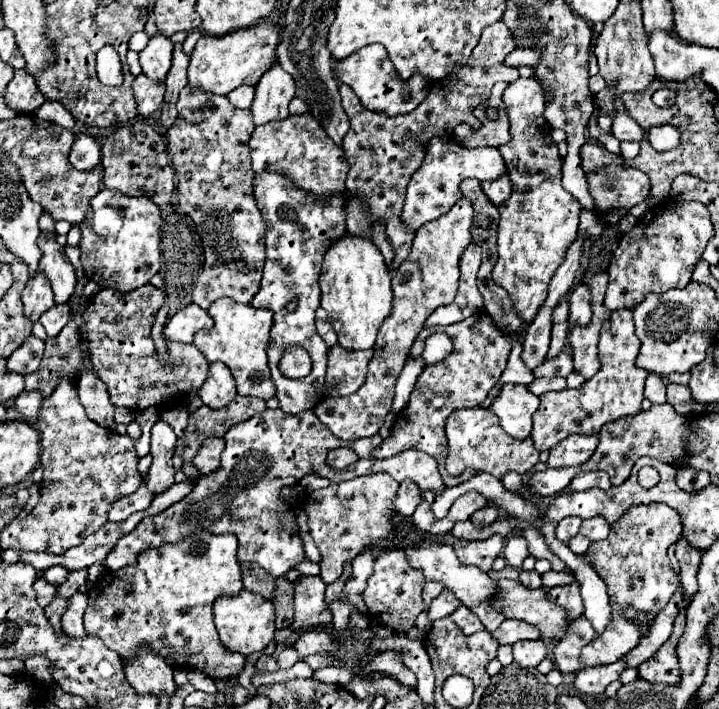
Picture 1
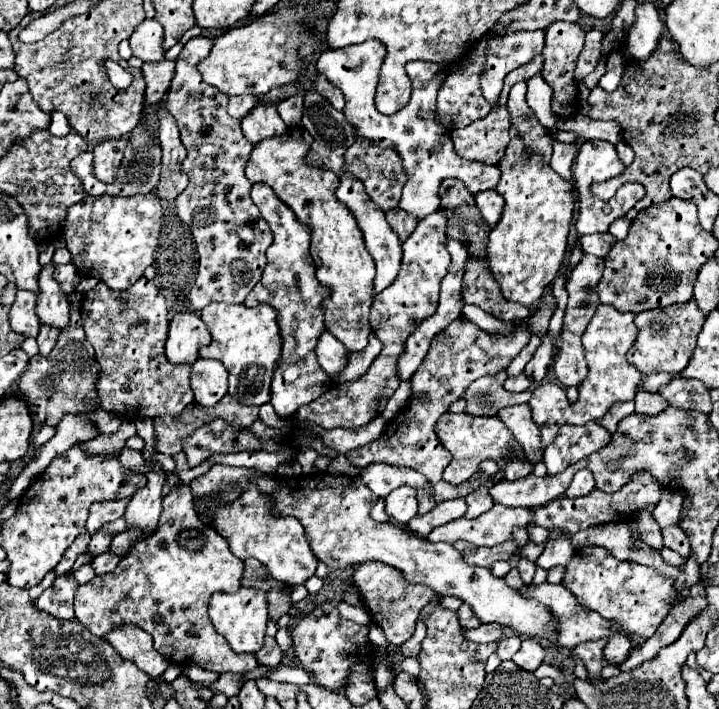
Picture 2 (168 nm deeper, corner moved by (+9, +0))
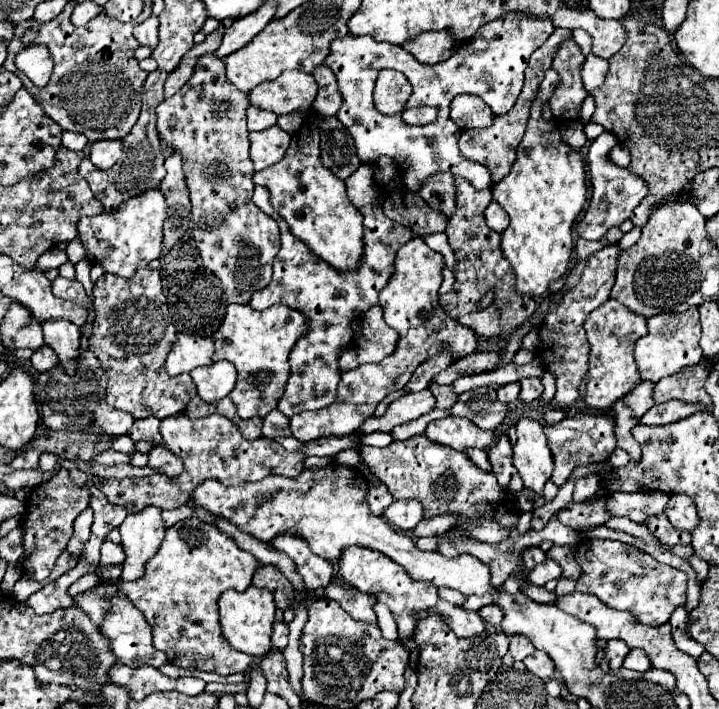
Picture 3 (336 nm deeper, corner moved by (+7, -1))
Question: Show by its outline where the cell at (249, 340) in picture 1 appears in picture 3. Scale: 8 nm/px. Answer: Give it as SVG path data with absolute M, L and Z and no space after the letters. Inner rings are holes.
M229 304L225 320L215 332L215 360L229 360L239 376L235 390L229 394L237 406L237 416L249 420L253 416L265 418L271 410L277 408L279 398L285 392L289 380L289 352L295 342L309 332L309 320L305 314L287 308L283 304L273 304L267 310L255 310L249 304Z

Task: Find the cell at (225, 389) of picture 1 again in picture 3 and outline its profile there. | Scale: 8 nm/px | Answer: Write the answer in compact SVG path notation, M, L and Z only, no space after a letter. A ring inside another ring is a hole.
M215 362L211 366L195 368L191 372L191 378L197 384L199 396L205 402L215 402L219 398L225 398L233 390L237 372L229 362Z

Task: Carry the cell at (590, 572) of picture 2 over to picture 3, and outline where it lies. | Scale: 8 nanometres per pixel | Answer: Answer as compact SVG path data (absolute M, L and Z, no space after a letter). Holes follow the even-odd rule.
M585 538L577 544L575 558L583 568L577 580L577 592L593 594L603 604L615 610L631 612L639 622L649 626L665 624L677 606L685 604L687 578L681 570L657 562L653 556L641 552L635 546L617 540L593 540Z

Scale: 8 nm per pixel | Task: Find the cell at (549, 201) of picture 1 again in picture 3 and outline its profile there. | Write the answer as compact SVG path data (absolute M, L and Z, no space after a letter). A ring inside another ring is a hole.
M551 68L545 72L545 80L541 82L531 108L525 136L517 148L517 160L511 172L493 186L493 200L497 200L511 218L509 228L501 234L503 254L515 270L517 292L531 296L545 294L549 282L567 272L573 252L573 222L587 200L585 160L581 152L569 148L563 142L559 128L541 116L559 78L561 76Z

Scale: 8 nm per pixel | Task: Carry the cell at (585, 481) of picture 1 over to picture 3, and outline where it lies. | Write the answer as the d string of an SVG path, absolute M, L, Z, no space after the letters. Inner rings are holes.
M587 474L583 478L575 480L575 492L573 492L573 502L583 502L591 498L599 490L599 476L597 474Z

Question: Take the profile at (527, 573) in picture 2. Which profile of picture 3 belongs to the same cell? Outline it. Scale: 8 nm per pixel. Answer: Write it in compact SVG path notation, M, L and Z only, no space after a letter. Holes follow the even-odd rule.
M527 548L523 552L523 564L527 570L533 570L537 564L545 562L545 558L547 558L547 554L541 548Z

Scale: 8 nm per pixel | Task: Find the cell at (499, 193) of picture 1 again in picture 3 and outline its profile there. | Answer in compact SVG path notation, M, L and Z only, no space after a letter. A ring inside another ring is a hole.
M491 202L485 210L485 218L487 218L487 226L495 232L503 232L509 226L509 216L507 212L503 212L503 208L497 202Z

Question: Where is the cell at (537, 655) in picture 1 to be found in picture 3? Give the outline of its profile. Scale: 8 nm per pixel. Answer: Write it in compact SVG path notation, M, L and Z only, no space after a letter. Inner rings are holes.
M535 650L535 654L531 654L529 658L523 660L527 670L531 670L535 676L539 676L541 680L551 680L555 676L555 666L553 666L553 660L541 652L541 650Z

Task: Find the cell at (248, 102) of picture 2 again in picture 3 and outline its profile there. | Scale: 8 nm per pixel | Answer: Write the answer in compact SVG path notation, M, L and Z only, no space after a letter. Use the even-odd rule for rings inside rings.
M251 106L247 110L247 122L249 122L249 130L251 132L261 132L261 130L267 130L269 126L275 126L277 116L273 112L265 112L261 108Z

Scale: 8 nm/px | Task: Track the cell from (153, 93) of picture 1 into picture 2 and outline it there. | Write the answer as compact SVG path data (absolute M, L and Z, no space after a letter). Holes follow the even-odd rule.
M159 61L159 63L143 63L143 81L147 85L145 89L145 105L153 107L159 103L163 93L169 89L173 73L175 73L175 61Z

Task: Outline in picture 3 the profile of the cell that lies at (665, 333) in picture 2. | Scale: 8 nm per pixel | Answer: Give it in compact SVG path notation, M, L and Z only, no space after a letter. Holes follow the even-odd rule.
M689 308L681 314L657 314L647 320L649 334L635 344L635 362L641 380L659 382L685 366L695 366L703 358L703 350L699 346L701 326L697 318L697 308Z

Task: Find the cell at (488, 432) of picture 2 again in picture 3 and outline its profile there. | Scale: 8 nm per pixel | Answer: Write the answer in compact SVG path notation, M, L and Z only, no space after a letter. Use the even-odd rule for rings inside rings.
M455 416L429 422L425 436L437 444L445 444L461 452L465 452L467 448L487 448L497 440L497 434L493 430L481 430L467 418Z

